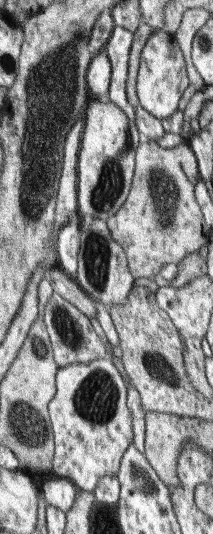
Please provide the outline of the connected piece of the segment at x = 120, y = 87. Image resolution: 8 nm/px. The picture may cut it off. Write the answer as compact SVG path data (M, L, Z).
M114 26L105 47L111 65L109 95L112 103L126 111L126 78L128 73L128 55L134 32L120 26Z

